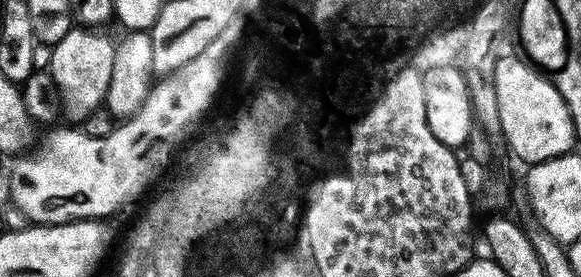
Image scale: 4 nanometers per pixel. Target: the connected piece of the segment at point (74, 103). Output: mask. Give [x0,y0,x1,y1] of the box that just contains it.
[49,27,116,123]

